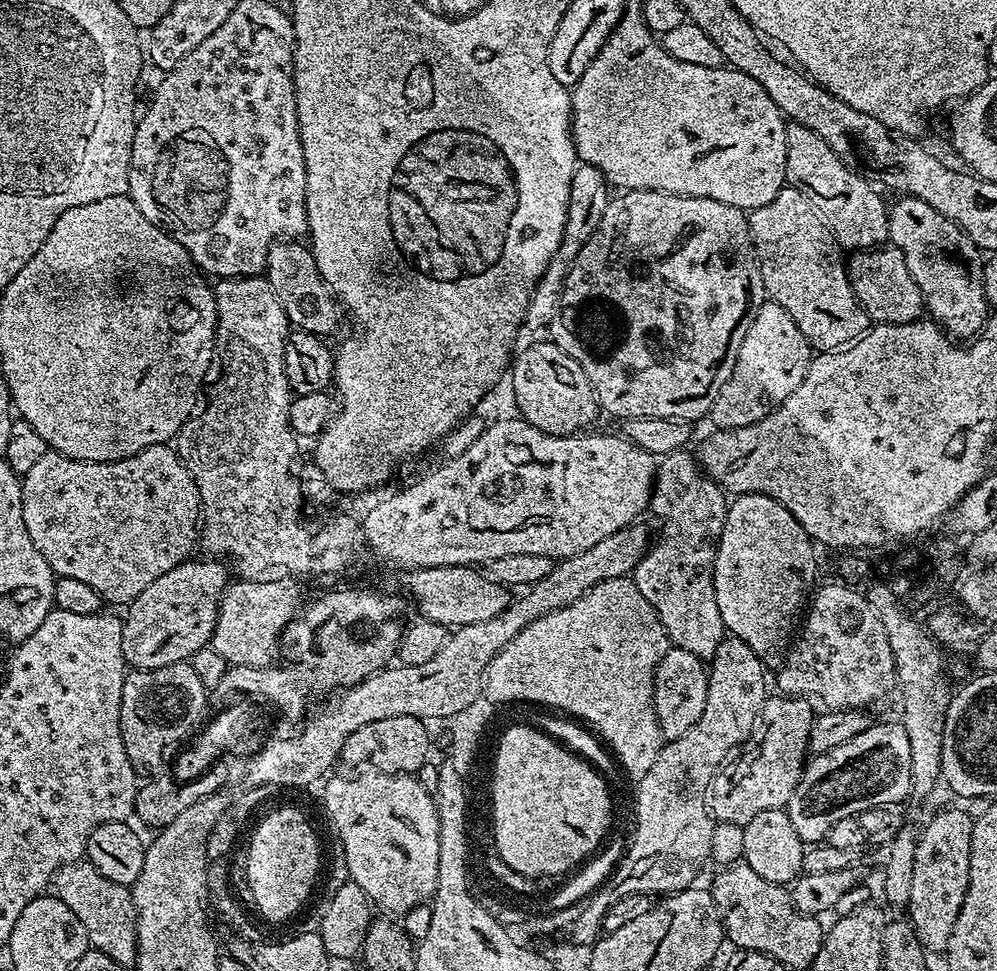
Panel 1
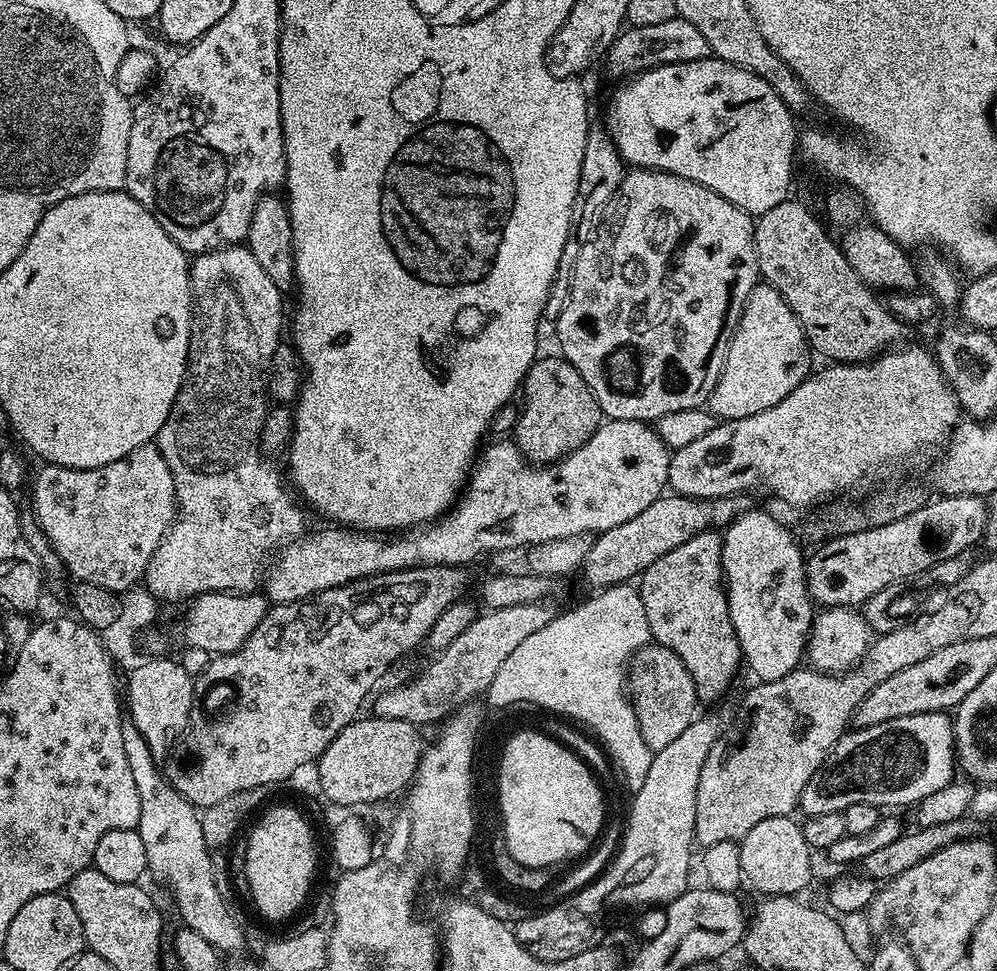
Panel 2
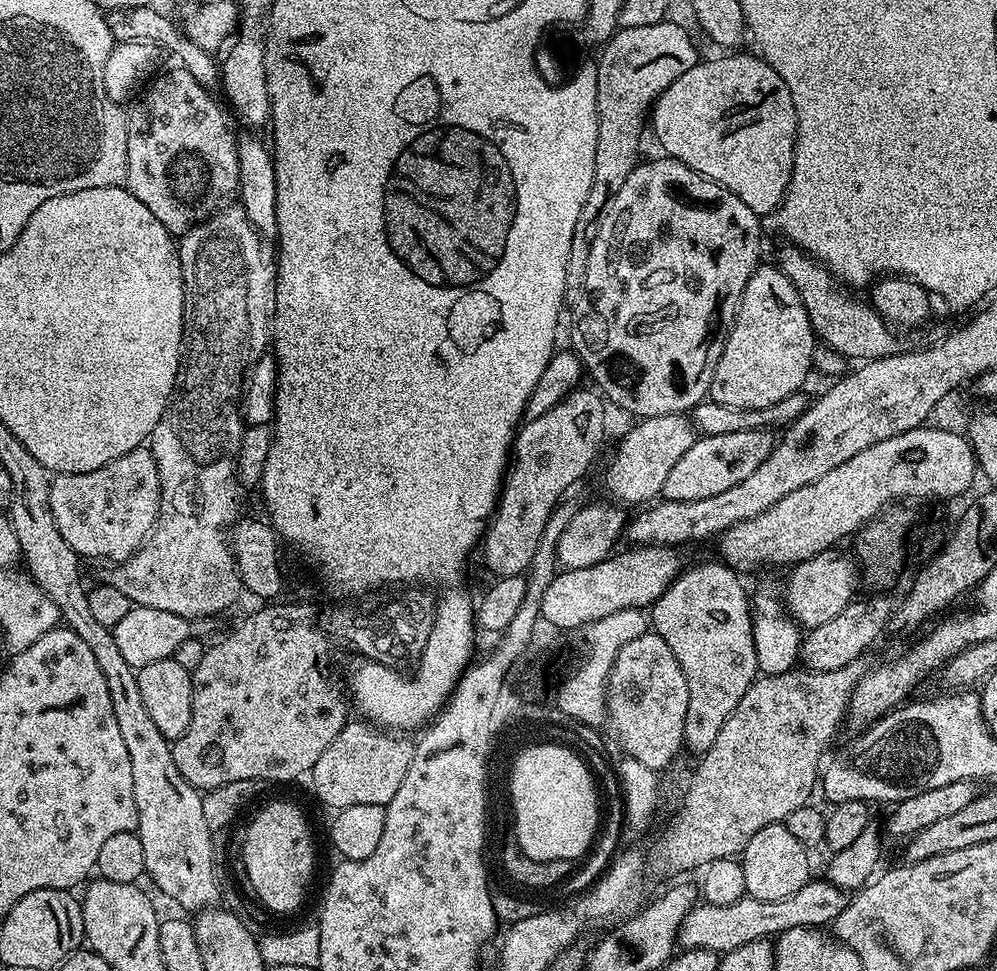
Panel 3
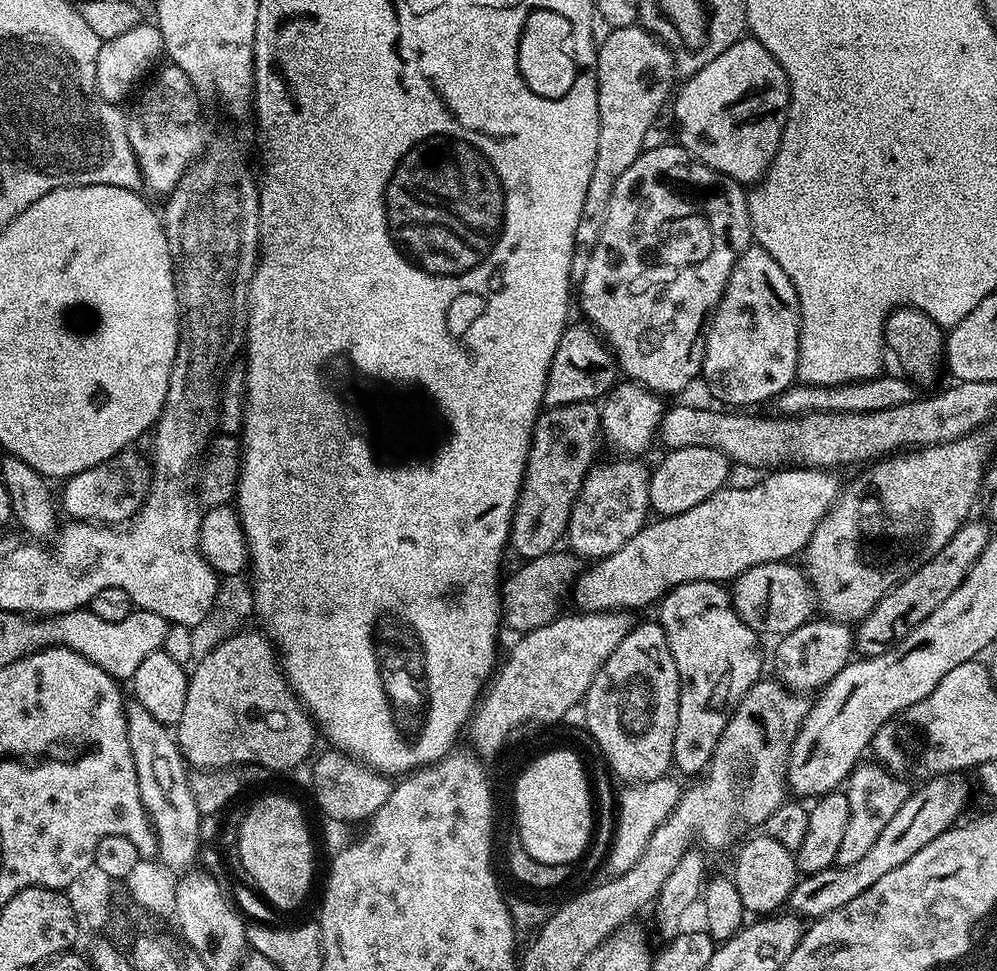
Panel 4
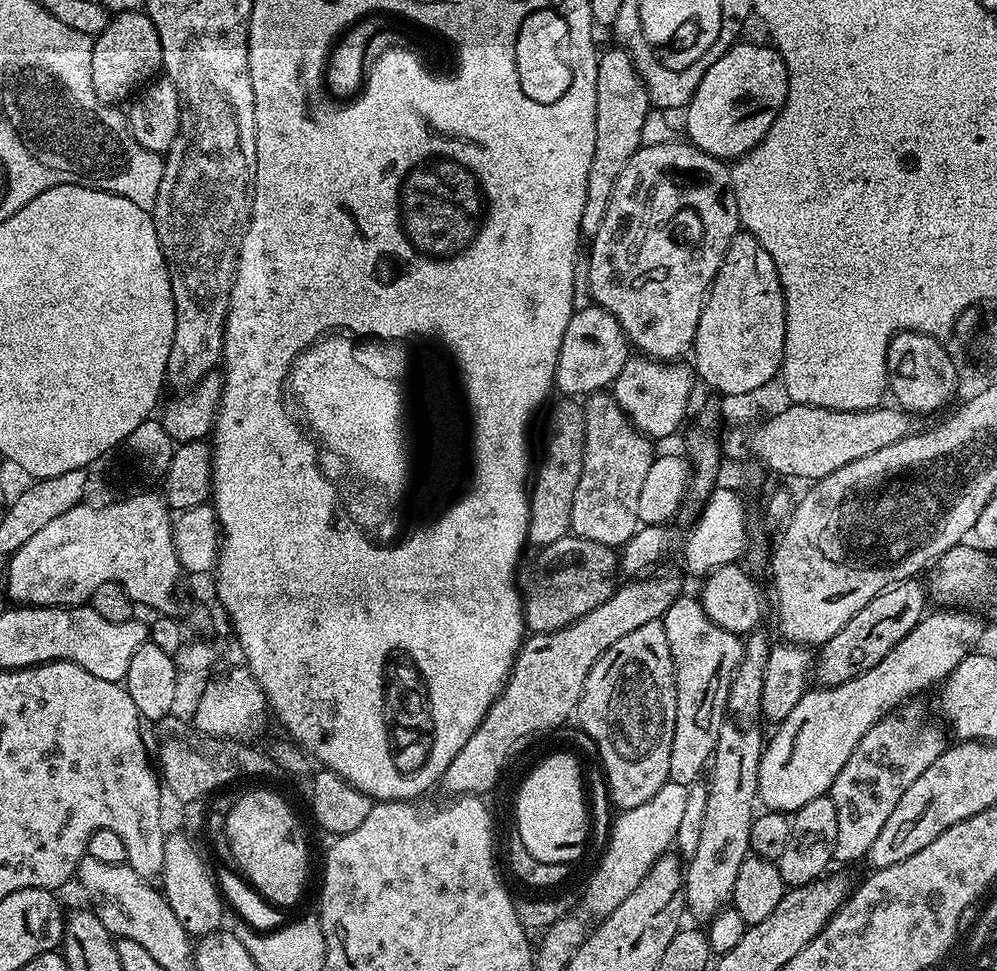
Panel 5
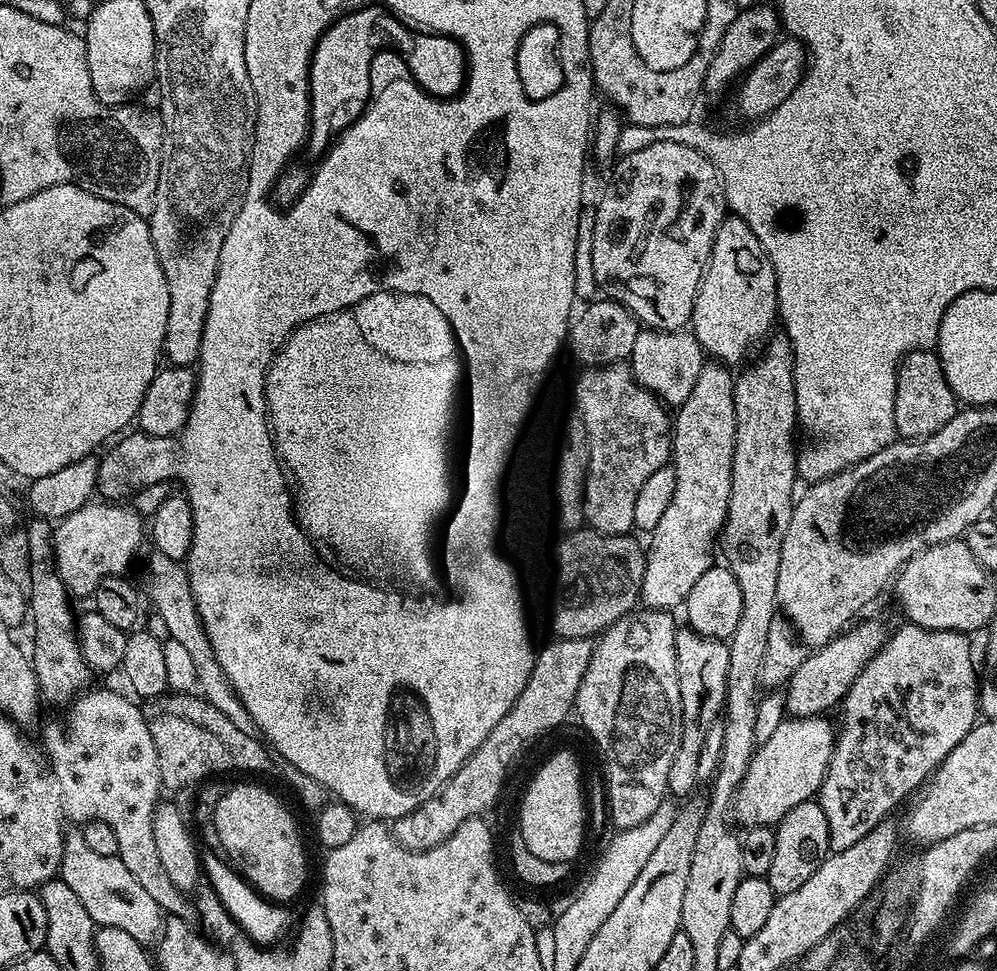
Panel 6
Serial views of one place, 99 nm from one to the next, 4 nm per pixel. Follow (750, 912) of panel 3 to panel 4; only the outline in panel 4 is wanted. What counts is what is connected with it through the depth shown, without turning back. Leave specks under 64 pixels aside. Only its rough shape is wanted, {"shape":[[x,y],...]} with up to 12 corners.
{"shape":[[960,774],[923,781],[859,862],[797,879],[787,907],[815,918],[953,827]]}

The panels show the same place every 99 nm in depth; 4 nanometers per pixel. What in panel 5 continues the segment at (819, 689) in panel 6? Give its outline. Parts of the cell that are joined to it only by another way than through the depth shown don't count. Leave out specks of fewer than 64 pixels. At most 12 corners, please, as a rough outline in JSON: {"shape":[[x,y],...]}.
{"shape":[[913,578],[866,602],[819,649],[815,679],[841,684],[878,666],[924,619]]}

